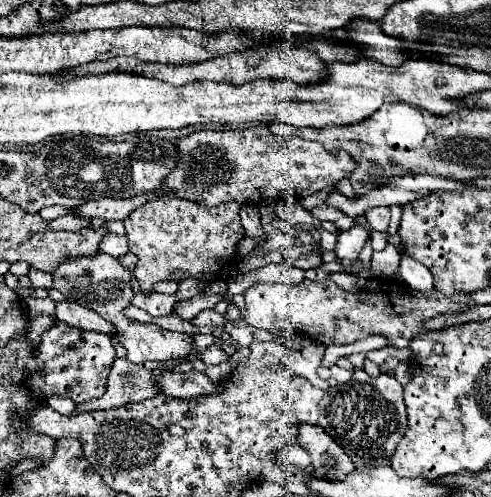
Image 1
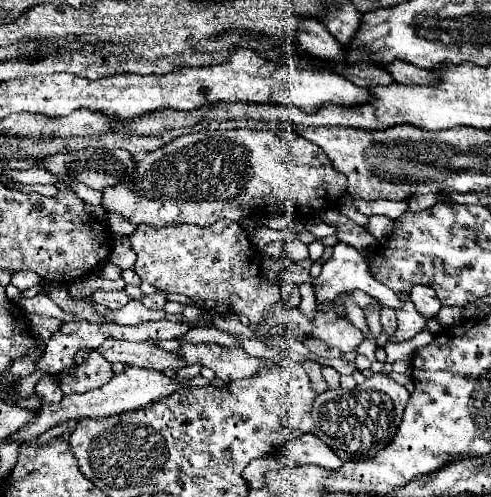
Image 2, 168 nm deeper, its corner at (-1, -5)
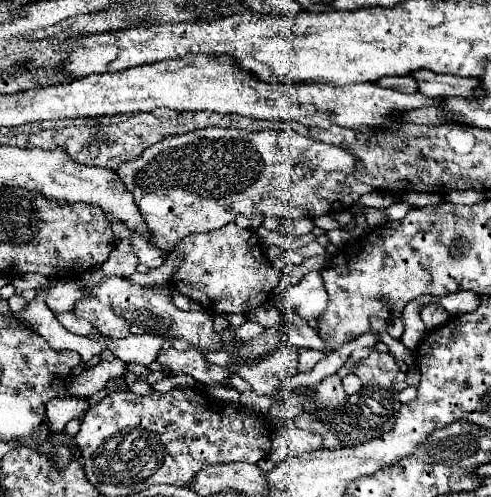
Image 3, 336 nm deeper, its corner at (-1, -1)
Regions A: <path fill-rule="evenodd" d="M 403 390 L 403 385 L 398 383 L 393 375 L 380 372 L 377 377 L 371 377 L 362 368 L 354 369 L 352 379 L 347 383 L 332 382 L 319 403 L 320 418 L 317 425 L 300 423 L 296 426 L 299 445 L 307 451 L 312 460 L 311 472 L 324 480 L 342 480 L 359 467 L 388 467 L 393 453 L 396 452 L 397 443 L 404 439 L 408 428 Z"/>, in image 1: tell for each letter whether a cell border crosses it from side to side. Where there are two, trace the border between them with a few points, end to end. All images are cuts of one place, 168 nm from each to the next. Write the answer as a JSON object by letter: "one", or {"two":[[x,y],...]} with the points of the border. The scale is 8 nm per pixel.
{"A":{"two":[[317,424],[339,445],[356,468]]}}

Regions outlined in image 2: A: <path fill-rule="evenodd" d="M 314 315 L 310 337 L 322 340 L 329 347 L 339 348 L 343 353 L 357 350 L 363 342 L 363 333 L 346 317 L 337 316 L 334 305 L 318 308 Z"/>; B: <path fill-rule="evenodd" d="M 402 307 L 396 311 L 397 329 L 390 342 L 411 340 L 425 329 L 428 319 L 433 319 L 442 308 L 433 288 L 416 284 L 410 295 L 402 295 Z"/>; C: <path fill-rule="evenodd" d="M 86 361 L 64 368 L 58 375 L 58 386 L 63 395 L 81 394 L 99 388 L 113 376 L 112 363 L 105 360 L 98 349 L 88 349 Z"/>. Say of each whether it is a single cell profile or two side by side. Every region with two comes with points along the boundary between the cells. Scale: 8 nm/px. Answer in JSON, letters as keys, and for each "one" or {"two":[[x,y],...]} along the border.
{"A":"one","B":{"two":[[409,296],[414,307],[427,319]]},"C":"one"}

